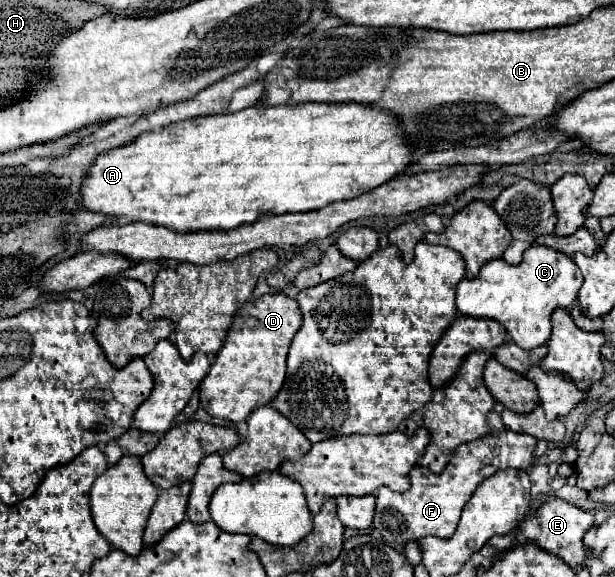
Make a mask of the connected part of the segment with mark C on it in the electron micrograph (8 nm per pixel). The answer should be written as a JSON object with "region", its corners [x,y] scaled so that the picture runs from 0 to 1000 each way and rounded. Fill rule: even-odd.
{"region":[[[867,423],[854,433],[847,458],[831,461],[818,447],[795,451],[772,482],[753,482],[743,496],[743,537],[753,548],[802,551],[818,562],[841,600],[867,607],[896,582],[896,544],[902,534],[925,534],[945,499],[945,468],[922,444],[899,430]]]}

